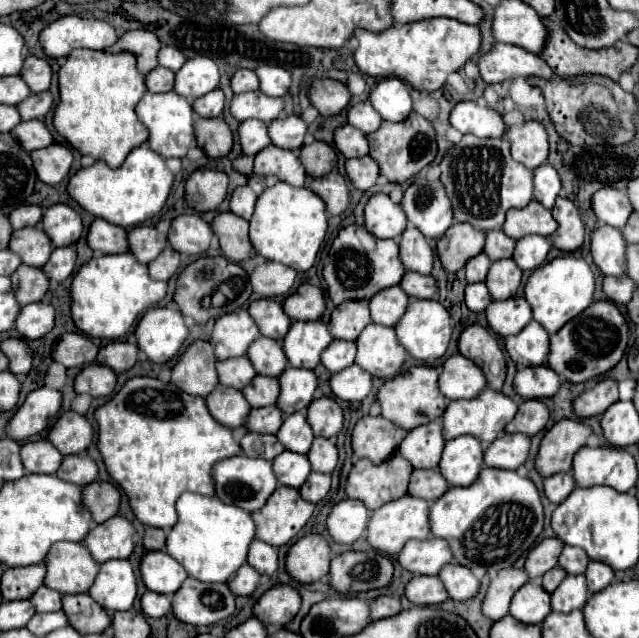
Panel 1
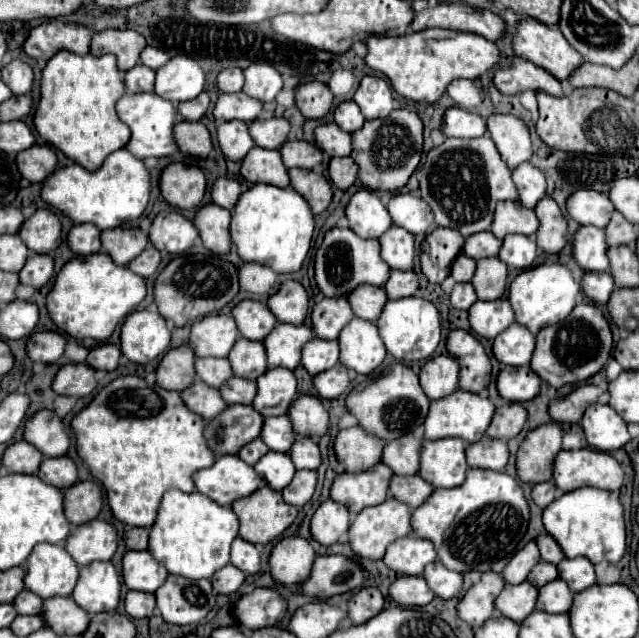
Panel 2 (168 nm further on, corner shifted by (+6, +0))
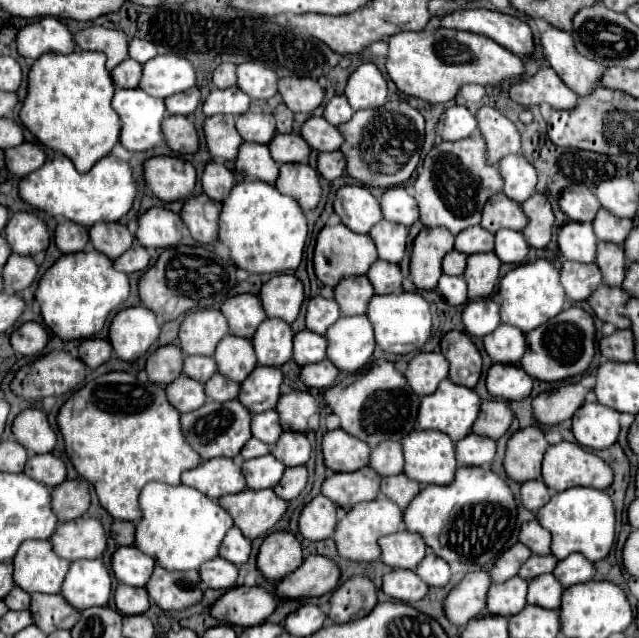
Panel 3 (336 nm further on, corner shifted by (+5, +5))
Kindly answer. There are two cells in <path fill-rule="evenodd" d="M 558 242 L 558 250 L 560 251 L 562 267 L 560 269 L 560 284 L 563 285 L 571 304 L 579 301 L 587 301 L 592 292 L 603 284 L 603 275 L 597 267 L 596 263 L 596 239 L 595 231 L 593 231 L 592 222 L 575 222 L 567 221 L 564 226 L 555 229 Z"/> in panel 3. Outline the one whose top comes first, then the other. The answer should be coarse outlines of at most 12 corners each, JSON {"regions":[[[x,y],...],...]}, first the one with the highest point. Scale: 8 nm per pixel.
{"regions":[[[592,222],[555,229],[561,260],[596,263]],[[562,260],[560,284],[571,304],[603,284],[597,263]]]}

